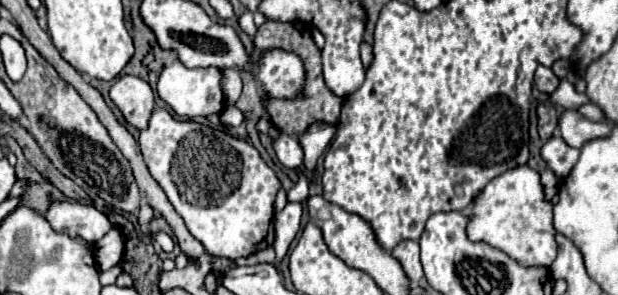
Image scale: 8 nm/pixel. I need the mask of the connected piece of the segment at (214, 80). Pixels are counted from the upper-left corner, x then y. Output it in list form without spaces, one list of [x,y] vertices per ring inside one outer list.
[[[177,58],[171,62],[167,68],[163,68],[157,84],[159,98],[165,100],[177,116],[187,116],[187,118],[207,118],[211,114],[221,114],[227,106],[225,94],[221,90],[221,70],[217,68],[187,68],[181,64]]]

